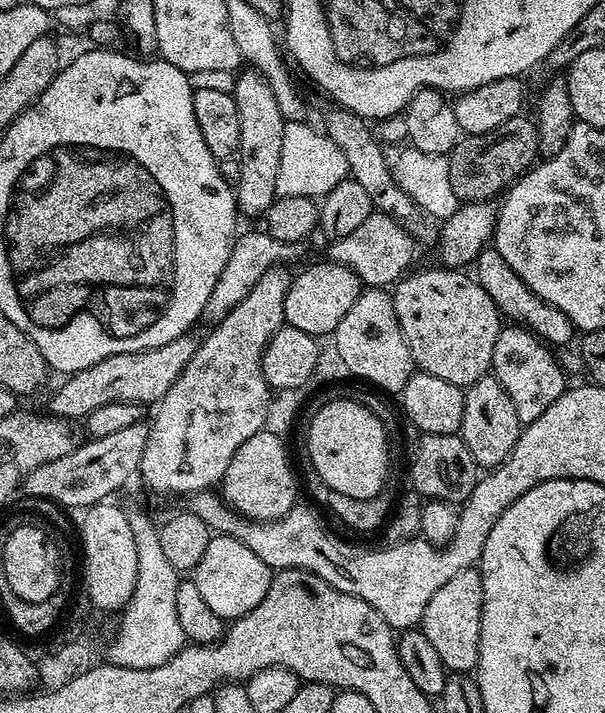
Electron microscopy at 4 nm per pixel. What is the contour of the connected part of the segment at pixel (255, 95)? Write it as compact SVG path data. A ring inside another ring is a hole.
M245 69L236 76L233 96L235 105L238 106L239 121L241 123L241 141L239 142L239 150L236 155L237 175L234 186L236 207L243 217L244 215L250 218L258 215L261 217L267 213L269 206L277 197L279 159L282 154L282 130L286 121L281 111L278 110L278 104L274 99L273 91L270 90L268 80L262 78L255 69Z

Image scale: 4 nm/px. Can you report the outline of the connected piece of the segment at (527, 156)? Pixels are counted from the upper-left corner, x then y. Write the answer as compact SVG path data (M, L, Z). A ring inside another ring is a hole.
M521 114L510 118L510 122L502 122L502 126L486 134L465 135L453 146L446 157L451 189L460 204L482 204L499 197L537 163L540 156L538 130L535 123L526 117Z

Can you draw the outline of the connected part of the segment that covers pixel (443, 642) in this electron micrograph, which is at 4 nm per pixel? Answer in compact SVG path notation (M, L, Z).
M476 568L461 570L454 574L426 602L426 614L421 618L419 627L431 645L438 650L444 667L452 674L468 674L478 662L478 646L482 630L482 578Z

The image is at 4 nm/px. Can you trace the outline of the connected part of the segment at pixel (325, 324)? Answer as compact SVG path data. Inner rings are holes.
M323 262L312 264L300 273L292 276L290 290L286 290L286 306L284 307L285 325L294 330L306 330L306 334L317 338L331 337L336 331L338 322L342 322L342 314L354 306L358 294L362 291L360 279L341 264Z

